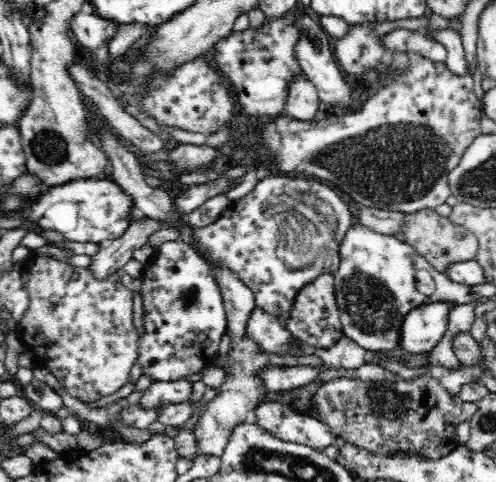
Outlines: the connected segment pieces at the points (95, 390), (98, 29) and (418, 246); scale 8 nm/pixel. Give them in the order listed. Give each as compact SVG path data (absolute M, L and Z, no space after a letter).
M46 255L28 256L23 263L22 285L28 291L29 305L21 320L16 323L24 352L32 355L36 367L48 370L64 385L66 392L84 402L112 394L127 384L130 371L139 355L138 341L141 339L134 326L132 290L122 283L117 272L106 278L96 278L87 268L73 266Z
M88 10L77 12L70 21L70 30L74 32L74 38L79 46L86 52L92 53L99 49L102 45L108 45L119 31L120 24L110 19L103 19L102 17L92 13Z
M431 208L409 213L402 236L410 246L414 247L436 270L442 273L450 262L474 259L478 250L478 239L472 231L461 224L454 224L449 218L438 215Z

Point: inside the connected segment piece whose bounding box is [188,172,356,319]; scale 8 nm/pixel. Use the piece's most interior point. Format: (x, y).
(288, 231)

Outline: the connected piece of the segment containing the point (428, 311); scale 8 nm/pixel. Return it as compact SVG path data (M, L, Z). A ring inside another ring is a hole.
M439 301L408 312L402 323L402 350L406 353L430 353L442 340L456 303Z

